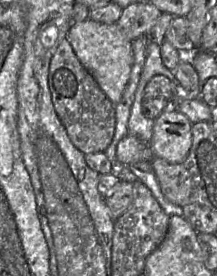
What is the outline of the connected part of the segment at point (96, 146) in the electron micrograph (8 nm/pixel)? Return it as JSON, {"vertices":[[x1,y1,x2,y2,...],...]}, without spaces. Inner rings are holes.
{"vertices":[[68,37,61,41,51,59,48,83,56,113,74,146,85,155,104,152,115,133,115,106,79,61]]}

